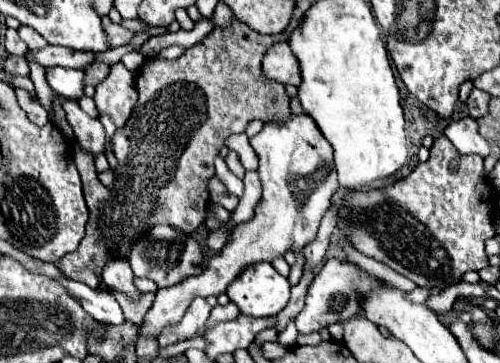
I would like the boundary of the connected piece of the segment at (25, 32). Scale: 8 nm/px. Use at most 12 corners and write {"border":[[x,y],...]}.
{"border":[[20,26],[18,34],[30,50],[48,46],[30,26]]}

